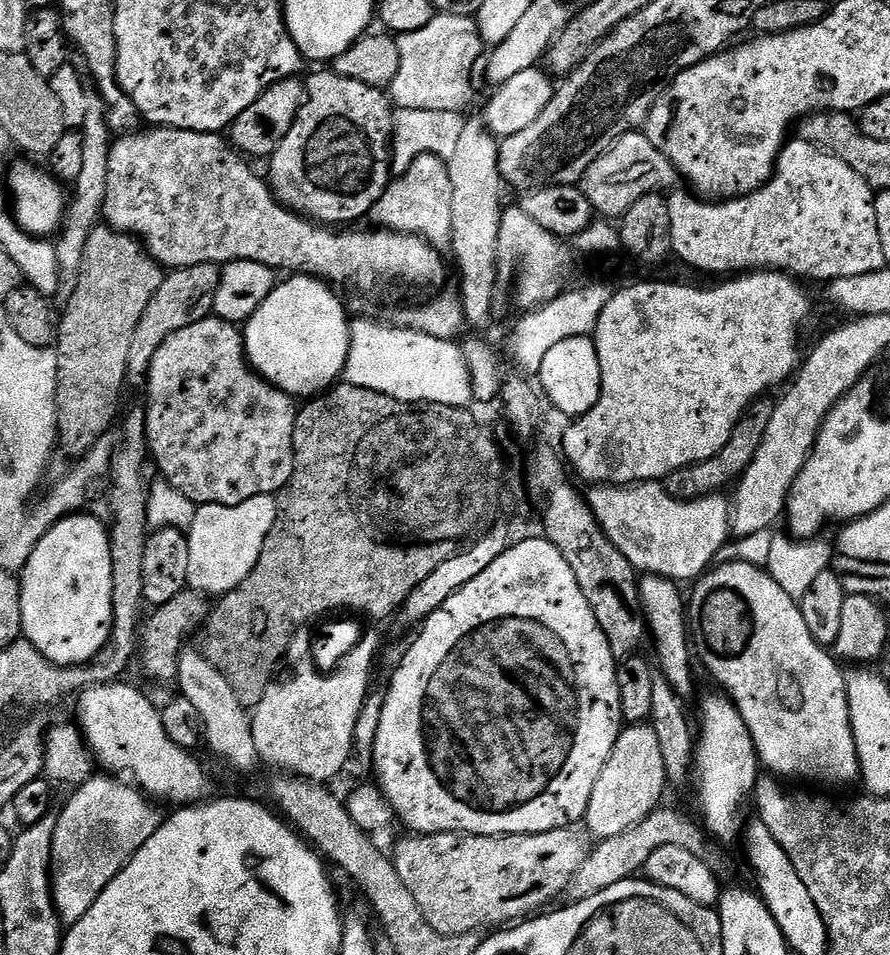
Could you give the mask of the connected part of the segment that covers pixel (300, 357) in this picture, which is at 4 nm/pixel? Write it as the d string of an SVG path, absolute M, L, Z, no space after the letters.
M292 274L287 277L285 282L277 283L275 290L272 291L266 298L266 302L262 302L262 306L258 306L256 313L247 320L243 325L242 335L244 338L244 354L245 357L254 369L255 375L264 377L269 383L276 388L280 388L293 398L315 398L331 389L344 375L344 367L346 366L346 358L348 357L348 350L350 342L352 341L352 333L350 331L350 316L344 313L344 308L340 305L340 300L331 292L333 289L329 287L325 281L311 275L311 274Z

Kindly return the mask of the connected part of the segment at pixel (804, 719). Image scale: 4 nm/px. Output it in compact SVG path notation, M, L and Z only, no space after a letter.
M736 560L733 564L717 563L715 567L704 573L695 581L696 589L692 592L692 600L687 601L686 615L690 629L690 640L694 645L694 656L700 664L721 684L723 691L729 700L735 704L740 712L742 722L746 722L746 730L750 730L750 738L756 747L756 754L761 765L764 764L769 773L777 778L788 780L813 780L816 784L848 784L860 780L860 763L858 762L858 750L854 746L854 734L850 726L850 714L848 713L848 695L846 694L846 676L838 663L837 657L827 647L818 642L810 634L806 627L806 618L802 618L800 605L792 600L791 596L782 590L774 578L761 565L747 564L744 560Z

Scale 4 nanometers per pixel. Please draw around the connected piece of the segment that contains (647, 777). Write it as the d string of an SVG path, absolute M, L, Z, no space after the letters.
M633 723L625 727L615 737L610 758L606 766L602 766L598 782L594 782L594 794L590 794L588 803L587 831L593 837L606 840L640 823L652 811L661 807L664 784L668 783L662 746L658 746L658 734L654 734L651 723Z

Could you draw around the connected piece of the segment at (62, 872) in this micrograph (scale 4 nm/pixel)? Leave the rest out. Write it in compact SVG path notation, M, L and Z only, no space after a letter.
M108 774L93 775L79 788L71 793L60 816L55 819L56 830L52 839L52 899L56 911L65 921L75 922L83 918L98 902L102 890L106 890L108 883L150 842L150 838L161 826L162 815L155 803L145 796L139 787L131 783L122 784L121 779L113 778Z

